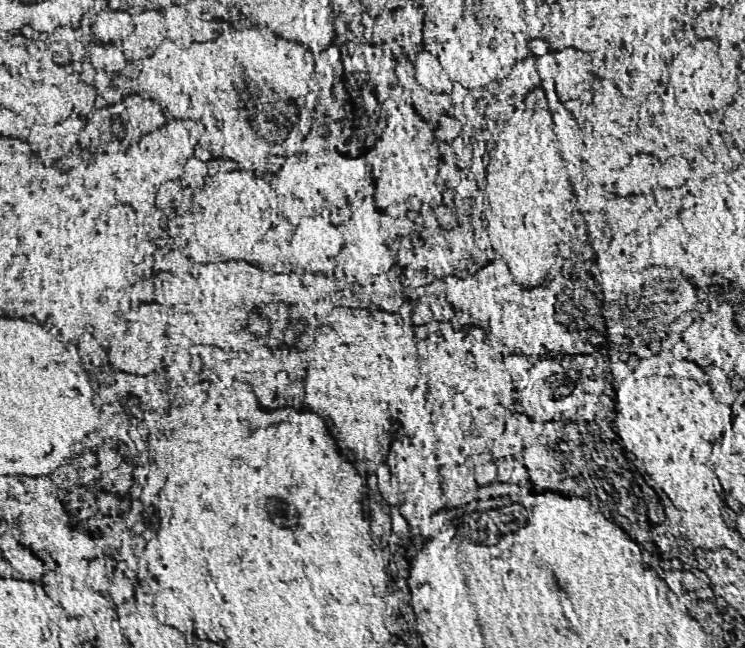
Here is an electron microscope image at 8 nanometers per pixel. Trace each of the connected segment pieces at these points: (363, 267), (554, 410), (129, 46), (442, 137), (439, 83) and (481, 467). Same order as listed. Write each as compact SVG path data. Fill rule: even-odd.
M364 199L350 217L346 241L342 249L342 269L358 285L368 285L372 277L384 275L392 267L392 255L398 251L398 231L396 221L405 216L397 207L390 211L380 211L370 199Z
M540 359L540 361L536 361L528 369L528 373L522 375L516 381L514 393L516 393L516 403L520 405L522 413L530 421L540 421L540 423L570 421L570 419L574 419L578 403L580 403L580 399L584 395L584 391L580 387L580 379L576 377L576 373L574 371L566 371L564 367L560 367L552 359Z
M146 9L134 17L134 31L122 41L120 49L128 61L140 61L166 37L162 13Z
M442 119L442 121L440 121L440 127L436 129L436 139L448 143L448 141L454 139L456 131L458 131L458 127L456 127L454 119Z
M426 53L416 55L416 79L428 93L440 95L452 91L452 83L442 75L436 61Z
M484 451L476 463L476 481L480 485L490 485L496 481L496 465L490 451Z

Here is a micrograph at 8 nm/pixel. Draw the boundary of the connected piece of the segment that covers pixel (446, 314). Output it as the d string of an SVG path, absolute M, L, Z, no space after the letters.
M436 299L428 301L428 311L434 321L450 321L452 317L452 309L448 305L440 305Z

